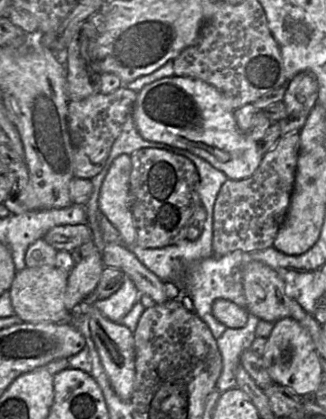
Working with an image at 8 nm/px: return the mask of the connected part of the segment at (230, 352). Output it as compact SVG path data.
M248 314L248 321L242 328L227 328L220 338L216 340L222 357L222 371L216 388L220 393L236 388L235 371L241 364L241 354L251 348L256 338L255 330L260 319Z

